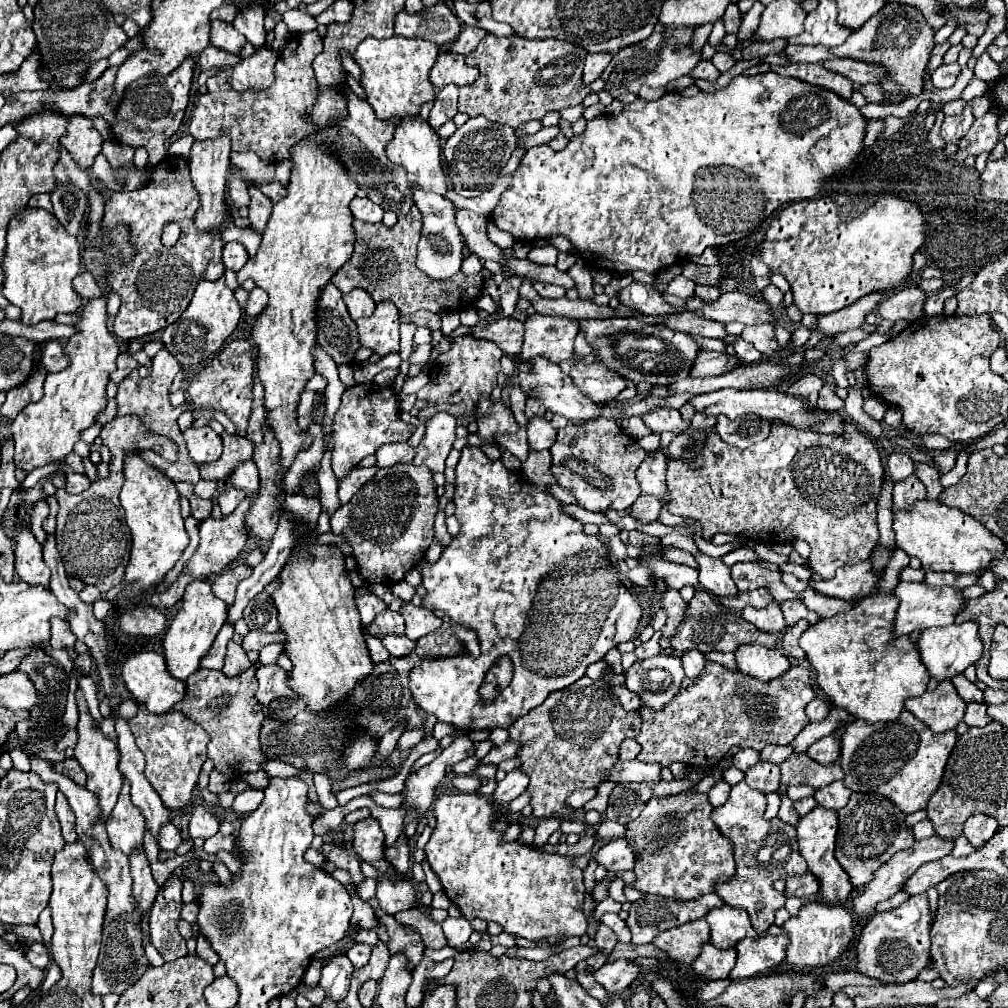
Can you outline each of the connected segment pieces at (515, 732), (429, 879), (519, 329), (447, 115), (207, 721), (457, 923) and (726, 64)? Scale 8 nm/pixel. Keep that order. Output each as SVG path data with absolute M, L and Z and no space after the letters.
M581 677L579 681L575 681L575 685L551 693L551 697L547 697L541 705L537 705L517 721L513 721L509 725L509 739L521 743L517 759L521 759L521 769L531 779L527 791L533 795L531 799L533 817L547 819L547 817L571 815L573 809L565 805L565 799L575 789L597 787L607 777L609 769L617 763L617 751L621 741L637 737L639 729L641 729L639 711L629 711L629 713L623 711L611 687L601 679L589 679L589 677Z
M425 858L422 863L422 868L425 872L426 883L428 884L430 891L432 893L437 893L442 890L442 885L437 877L437 875L431 869L427 859Z
M481 319L475 327L471 327L471 337L493 341L505 353L515 355L521 351L521 345L523 345L523 323L515 319L499 319L489 323Z
M447 85L445 89L441 89L437 93L437 99L435 99L435 105L429 113L429 125L431 129L439 131L439 127L453 119L457 113L457 87L455 85Z
M251 667L243 675L225 677L221 671L199 669L185 681L187 693L183 701L175 705L177 711L185 713L191 721L199 723L211 735L207 755L209 759L213 759L215 769L227 777L259 771L261 761L265 761L265 755L259 751L259 729L265 715L255 699L255 671L257 669Z
M447 917L443 921L443 933L445 933L451 947L459 947L459 945L465 945L469 941L469 935L473 933L473 927L463 917L459 917L459 919Z
M715 53L713 55L713 59L711 59L711 63L721 71L721 73L725 73L727 69L731 69L737 61L729 55L729 53Z

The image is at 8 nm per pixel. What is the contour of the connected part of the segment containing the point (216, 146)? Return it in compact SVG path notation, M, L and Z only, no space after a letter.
M221 133L215 139L207 139L207 141L195 141L189 153L189 169L191 169L191 179L195 189L201 195L201 209L195 217L195 225L203 231L209 229L219 229L223 241L239 241L247 251L249 257L255 255L259 243L261 243L261 233L255 233L251 227L239 229L235 227L231 221L227 221L227 203L225 203L225 181L227 181L227 173L231 167L231 137L229 133Z

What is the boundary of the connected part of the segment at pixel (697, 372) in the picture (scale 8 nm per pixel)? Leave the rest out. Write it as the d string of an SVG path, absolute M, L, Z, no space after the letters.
M701 351L695 359L695 365L691 369L691 377L707 377L707 375L719 375L729 373L735 369L739 357L727 355L727 353L715 353L715 351Z

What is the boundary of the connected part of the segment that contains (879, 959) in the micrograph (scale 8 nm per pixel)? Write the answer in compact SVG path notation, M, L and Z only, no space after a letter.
M913 895L897 909L873 915L863 927L857 945L857 969L859 973L877 979L885 985L903 985L915 981L917 975L931 963L931 907L927 895Z

